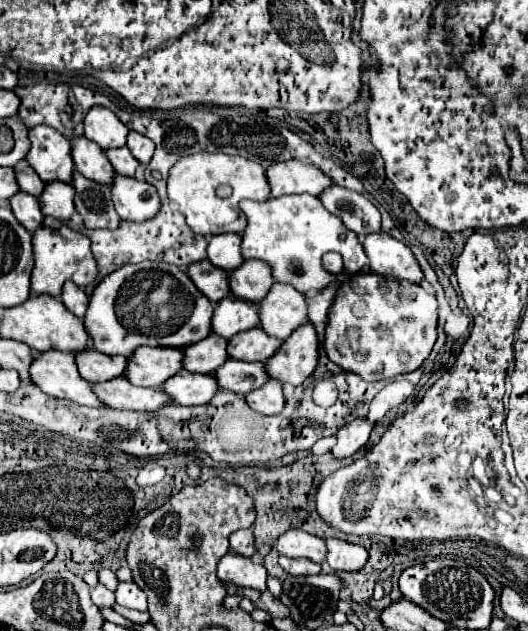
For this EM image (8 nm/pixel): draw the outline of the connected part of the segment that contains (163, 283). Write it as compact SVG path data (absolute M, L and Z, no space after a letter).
M166 262L128 264L108 274L90 296L84 326L92 348L102 354L132 354L140 344L184 348L206 338L212 318L212 302L194 286L180 268Z

